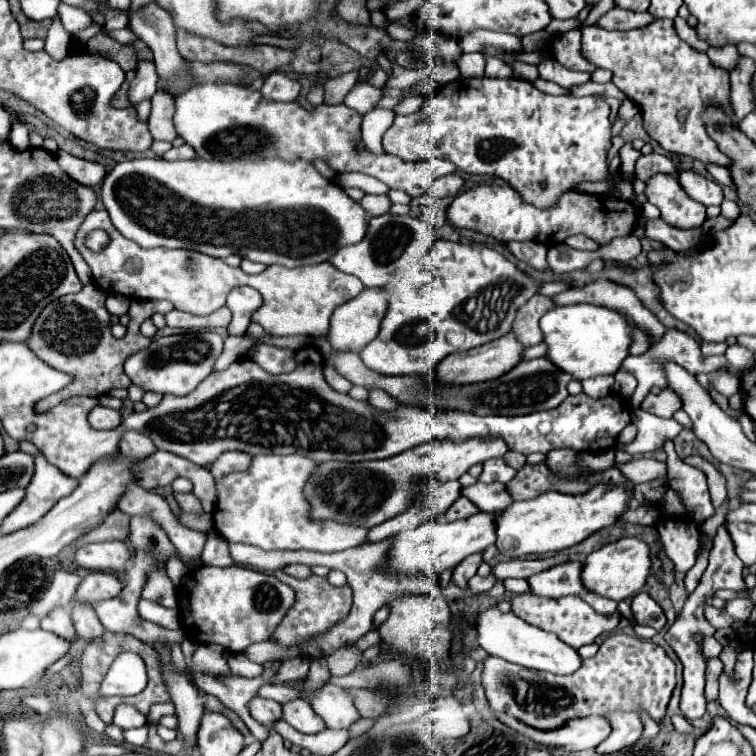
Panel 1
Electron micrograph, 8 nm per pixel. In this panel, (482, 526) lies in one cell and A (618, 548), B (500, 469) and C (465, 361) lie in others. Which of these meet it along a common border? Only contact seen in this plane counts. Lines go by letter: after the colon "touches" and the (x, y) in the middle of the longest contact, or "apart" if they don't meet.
A: apart
B: apart
C: apart

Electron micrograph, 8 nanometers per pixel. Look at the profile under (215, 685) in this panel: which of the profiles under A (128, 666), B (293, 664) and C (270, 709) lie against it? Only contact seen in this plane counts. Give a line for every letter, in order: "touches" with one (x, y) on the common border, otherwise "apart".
A: apart
B: touches (274, 672)
C: touches (252, 715)

